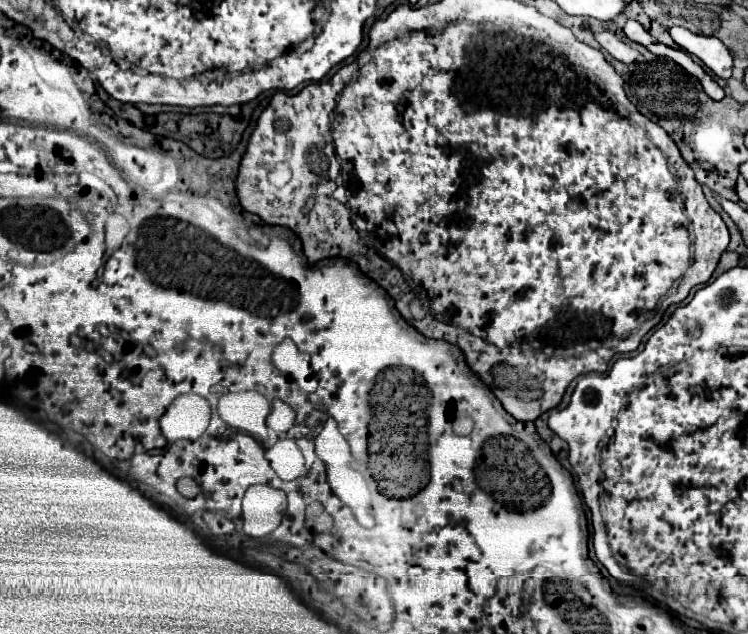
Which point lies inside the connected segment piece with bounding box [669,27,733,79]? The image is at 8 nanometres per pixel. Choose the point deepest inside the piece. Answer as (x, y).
(710, 50)

